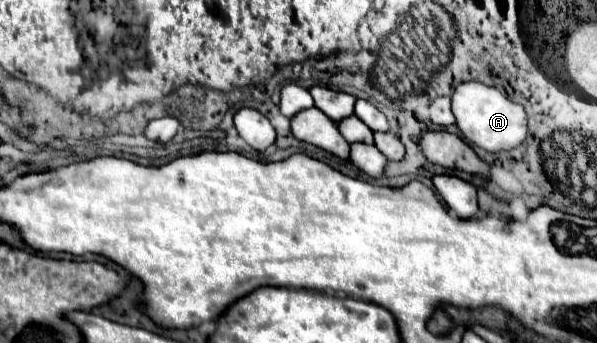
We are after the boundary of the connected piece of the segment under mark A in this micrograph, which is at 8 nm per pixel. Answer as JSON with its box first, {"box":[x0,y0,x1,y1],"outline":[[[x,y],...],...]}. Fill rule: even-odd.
{"box":[451,82,527,152],"outline":[[[463,82],[455,88],[451,110],[463,136],[487,152],[501,152],[519,146],[527,136],[527,114],[521,104],[505,98],[497,88],[481,82]]]}

